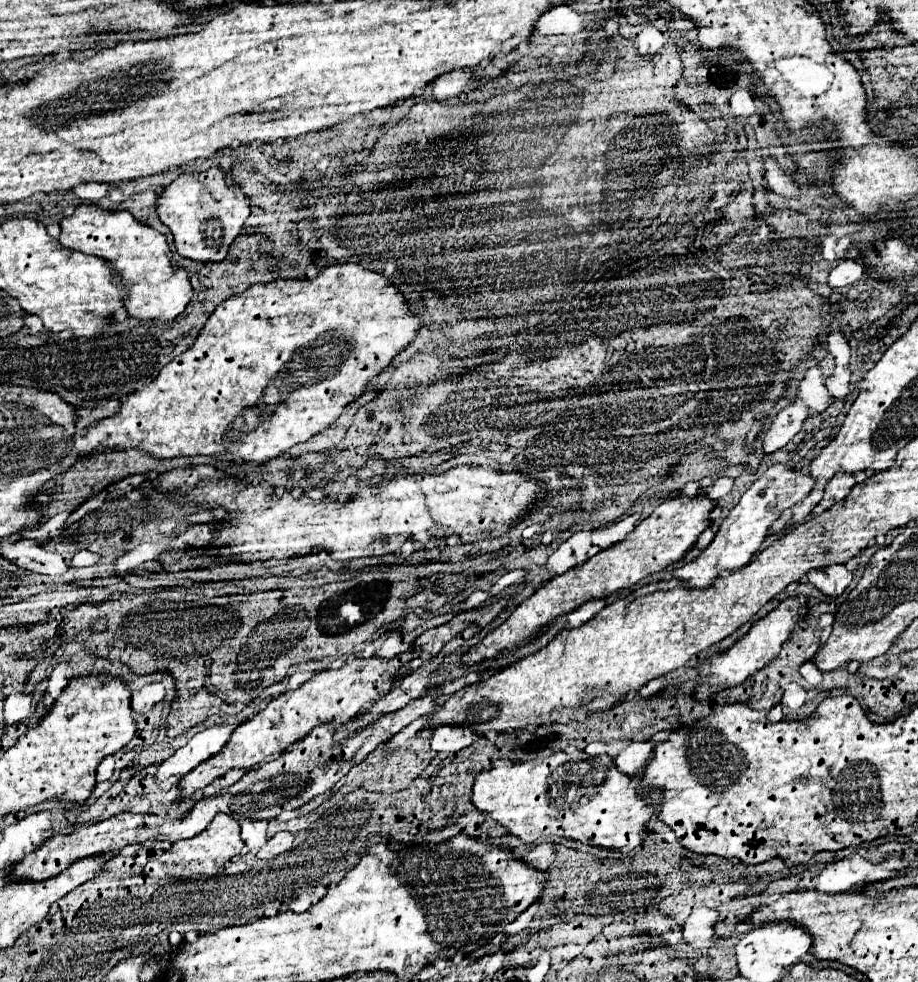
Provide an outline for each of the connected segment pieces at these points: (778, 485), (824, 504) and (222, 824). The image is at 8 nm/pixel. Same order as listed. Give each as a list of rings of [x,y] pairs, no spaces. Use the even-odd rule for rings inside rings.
[[[771,465],[751,485],[751,489],[745,491],[738,504],[730,510],[728,516],[721,523],[713,543],[707,549],[703,549],[697,559],[675,569],[673,577],[679,579],[685,589],[707,589],[723,573],[741,569],[743,565],[747,565],[751,561],[753,553],[761,547],[763,539],[767,537],[767,529],[779,517],[779,513],[783,509],[795,505],[799,499],[807,497],[807,493],[813,489],[813,485],[815,485],[815,481],[805,473],[789,469],[785,465]]]
[[[837,473],[835,477],[831,477],[827,483],[827,489],[825,489],[825,497],[817,505],[817,511],[825,511],[831,505],[835,505],[837,501],[841,501],[853,485],[855,485],[855,477],[849,473]]]
[[[217,813],[203,833],[191,839],[185,839],[185,841],[181,839],[179,843],[173,843],[173,847],[169,851],[163,851],[161,857],[151,859],[143,871],[149,877],[159,877],[159,879],[191,879],[191,875],[211,877],[219,873],[231,857],[239,855],[241,847],[243,847],[243,839],[241,839],[239,823],[231,819],[231,815],[227,813]]]

